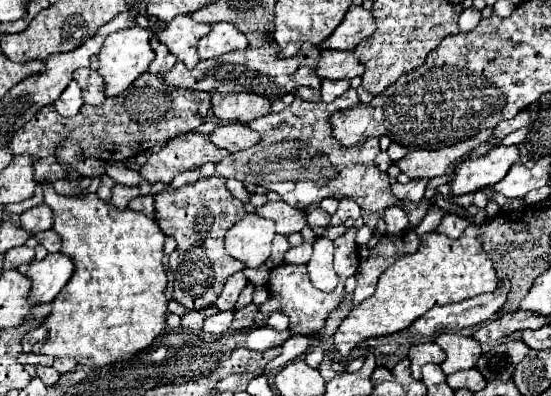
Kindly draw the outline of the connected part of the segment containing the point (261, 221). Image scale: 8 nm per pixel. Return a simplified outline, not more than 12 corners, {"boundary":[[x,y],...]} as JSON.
{"boundary":[[248,213],[228,229],[226,253],[246,267],[270,257],[274,223]]}

